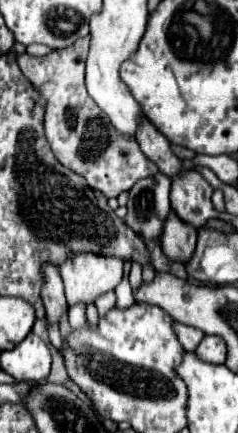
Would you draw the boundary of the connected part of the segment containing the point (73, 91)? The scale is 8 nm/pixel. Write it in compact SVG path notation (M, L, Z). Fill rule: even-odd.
M89 36L77 40L69 48L53 50L47 56L35 58L25 54L17 54L17 64L25 78L43 94L47 100L45 114L45 134L51 144L55 158L81 174L93 190L103 192L107 198L119 196L123 190L129 190L137 180L145 176L153 176L159 168L139 150L135 140L129 136L121 136L109 116L101 112L101 108L91 100L85 90L85 58L89 50Z

